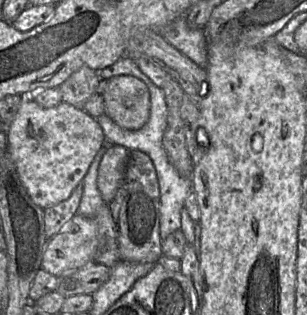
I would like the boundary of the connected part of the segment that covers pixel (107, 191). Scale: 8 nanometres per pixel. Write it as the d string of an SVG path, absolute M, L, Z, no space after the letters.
M113 144L106 149L102 157L98 168L97 186L107 204L114 199L122 183L129 152L126 147Z

